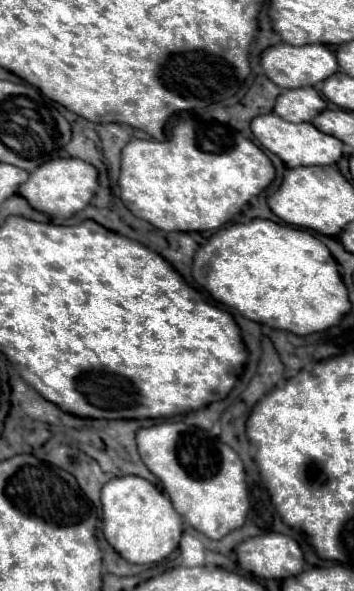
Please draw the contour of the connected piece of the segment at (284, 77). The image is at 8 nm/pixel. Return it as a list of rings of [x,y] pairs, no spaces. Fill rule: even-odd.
[[[278,44],[270,46],[262,52],[262,68],[266,76],[280,88],[304,88],[304,86],[316,86],[316,82],[322,82],[336,74],[338,60],[336,58],[338,46],[325,44],[306,44],[306,46],[290,46],[290,44]]]

